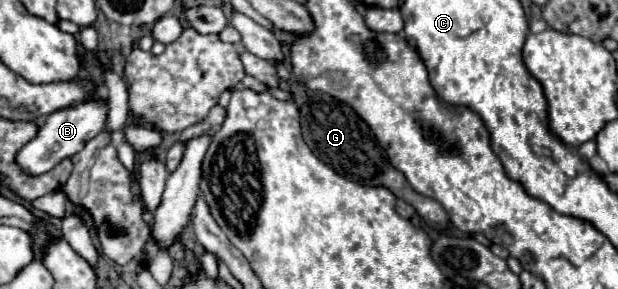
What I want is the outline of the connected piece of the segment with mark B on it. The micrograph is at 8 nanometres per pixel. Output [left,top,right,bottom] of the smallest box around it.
[17,98,109,176]

